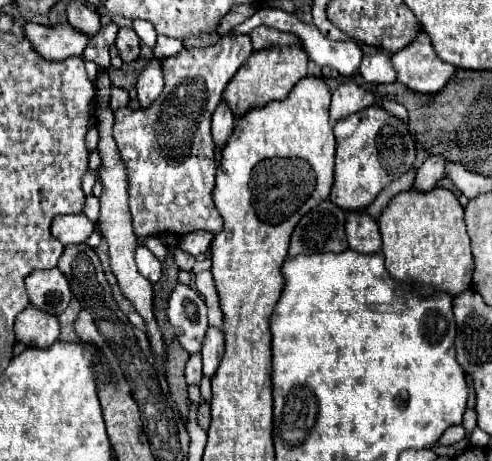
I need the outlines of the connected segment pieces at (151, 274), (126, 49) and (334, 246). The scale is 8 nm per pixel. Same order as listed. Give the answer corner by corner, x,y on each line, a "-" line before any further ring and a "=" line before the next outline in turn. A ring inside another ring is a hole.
138,246
138,248
136,248
136,264
138,264
138,270
140,270
152,284
160,280
160,274
162,274
160,260
158,260
146,246
=
120,28
118,38
116,38
116,48
120,52
120,58
124,62
134,62
138,60
140,54
140,40
132,28
=
330,200
320,202
296,226
288,256
314,254
314,252
342,252
348,248
344,234
346,212

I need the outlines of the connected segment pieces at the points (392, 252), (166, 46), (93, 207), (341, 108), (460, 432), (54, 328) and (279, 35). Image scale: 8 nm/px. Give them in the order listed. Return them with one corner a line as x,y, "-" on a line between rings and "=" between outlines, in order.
436,186
430,192
410,188
396,194
382,210
378,226
386,270
392,278
412,282
420,294
434,294
440,290
450,296
458,296
470,288
474,260
464,222
464,208
448,188
=
158,36
156,46
154,46
154,56
164,60
166,56
172,56
172,54
176,54
180,50
182,50
182,40
170,38
170,36
=
94,195
86,197
83,213
93,222
96,222
100,213
100,201
=
354,80
342,82
334,92
332,92
332,104
330,104
330,118
340,120
350,114
356,114
376,102
374,94
370,90
364,90
358,86
=
458,424
458,426
452,426
452,428
448,428
448,430
444,432
444,436
440,438
440,444
458,444
458,442
462,442
462,440
466,440
466,438
468,438
468,436
466,436
464,426
=
28,306
24,312
18,314
14,332
16,332
16,340
24,342
26,346
48,348
60,336
60,322
58,322
58,316
52,316
40,308
=
258,26
250,32
252,38
252,48
254,50
262,50
262,48
270,48
270,46
292,46
292,44
300,44
298,36
270,28
270,26

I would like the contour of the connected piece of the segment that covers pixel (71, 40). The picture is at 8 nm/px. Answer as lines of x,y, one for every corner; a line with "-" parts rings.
68,22
56,24
56,26
44,26
44,24
26,24
26,36
30,38
34,50
42,54
46,60
66,60
70,56
82,56
88,34
78,32

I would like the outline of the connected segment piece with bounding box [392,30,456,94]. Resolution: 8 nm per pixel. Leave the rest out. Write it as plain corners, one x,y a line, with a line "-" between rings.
418,32
414,42
392,56
398,82
420,94
440,92
456,72
456,66
440,60
432,48
430,36

